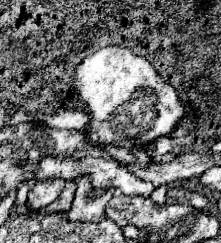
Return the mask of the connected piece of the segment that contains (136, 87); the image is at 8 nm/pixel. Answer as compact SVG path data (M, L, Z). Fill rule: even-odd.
M106 46L88 56L76 68L74 88L88 104L92 116L90 142L98 148L106 144L124 146L126 140L148 144L160 136L168 136L184 116L184 106L180 104L176 90L146 58L136 56L130 48Z

